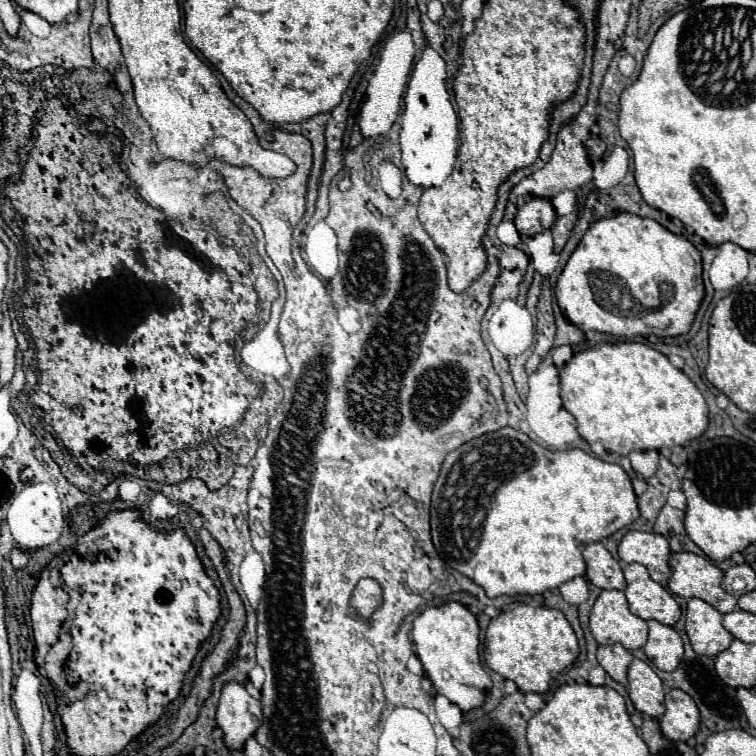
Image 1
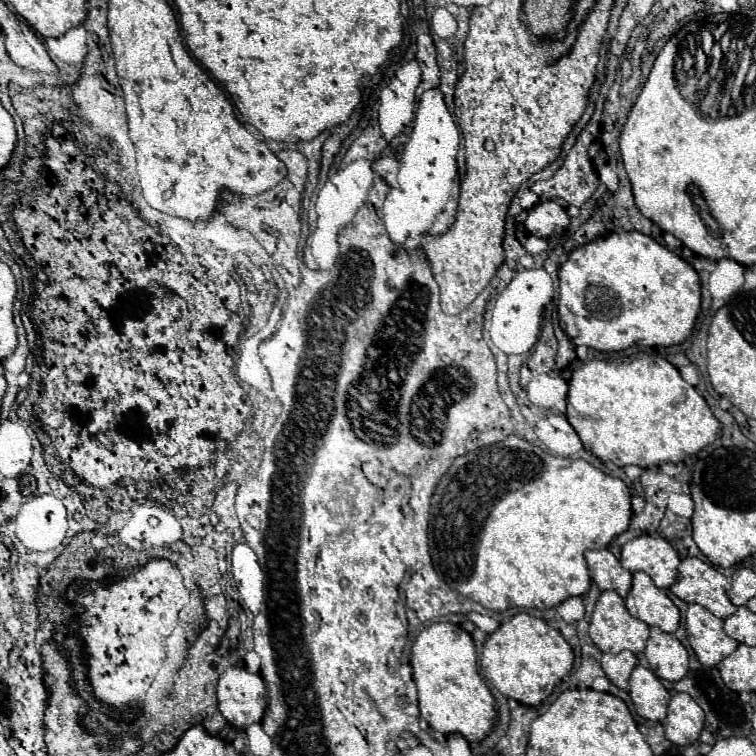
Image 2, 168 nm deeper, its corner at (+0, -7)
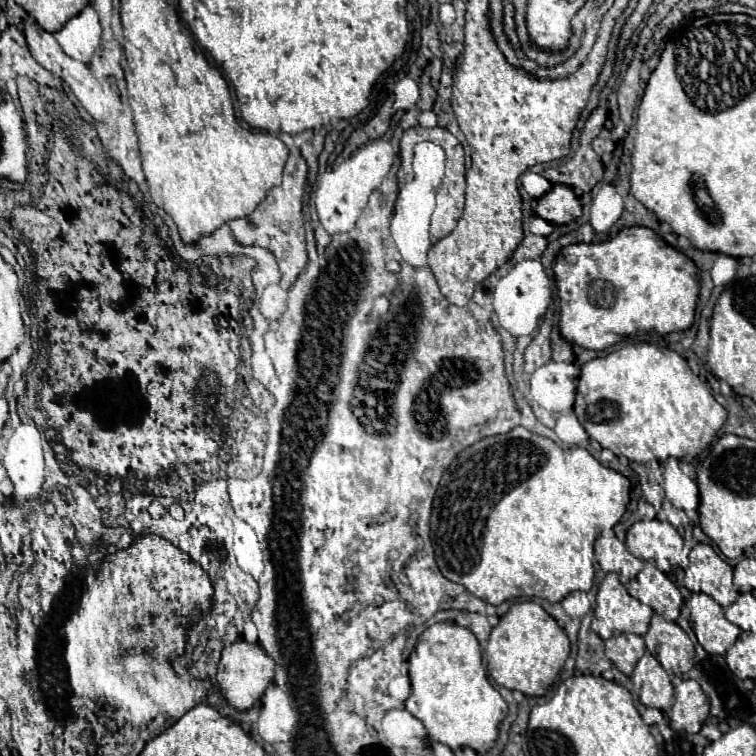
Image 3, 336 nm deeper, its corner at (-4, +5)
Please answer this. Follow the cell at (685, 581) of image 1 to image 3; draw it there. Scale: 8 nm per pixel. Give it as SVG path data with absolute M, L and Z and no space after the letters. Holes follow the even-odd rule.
M698 544L692 548L690 566L686 570L678 570L676 580L690 592L712 596L722 608L730 606L740 596L732 584L732 566L724 562L708 544Z

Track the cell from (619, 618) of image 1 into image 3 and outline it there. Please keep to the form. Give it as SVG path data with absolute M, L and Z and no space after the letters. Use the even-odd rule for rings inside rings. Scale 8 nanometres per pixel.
M608 574L598 588L592 630L604 640L620 634L644 636L650 628L652 614L654 610L650 606L626 592L618 576Z

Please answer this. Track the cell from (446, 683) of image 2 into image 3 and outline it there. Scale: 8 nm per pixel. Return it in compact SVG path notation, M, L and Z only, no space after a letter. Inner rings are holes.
M436 622L432 626L428 626L420 634L418 644L408 658L408 664L410 664L408 674L410 674L410 682L412 682L412 694L406 700L406 710L424 722L424 726L430 734L430 740L442 742L452 750L470 746L478 754L486 754L498 738L498 724L506 718L508 704L504 702L500 692L488 680L488 674L482 666L482 650L480 650L480 644L478 644L476 636L472 634L472 630L464 628L456 622Z

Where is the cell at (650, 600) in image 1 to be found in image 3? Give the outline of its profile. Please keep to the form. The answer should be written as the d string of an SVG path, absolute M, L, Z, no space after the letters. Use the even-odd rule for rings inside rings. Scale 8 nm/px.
M652 560L644 562L640 574L626 584L626 590L630 596L650 606L656 614L664 616L666 620L676 620L680 616L682 594L674 586L674 582L656 568Z

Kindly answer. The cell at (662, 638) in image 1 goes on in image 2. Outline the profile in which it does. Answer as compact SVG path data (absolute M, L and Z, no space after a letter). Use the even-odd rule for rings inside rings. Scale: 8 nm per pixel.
M650 626L644 656L662 680L678 682L688 670L688 650L672 634L662 632L658 626Z

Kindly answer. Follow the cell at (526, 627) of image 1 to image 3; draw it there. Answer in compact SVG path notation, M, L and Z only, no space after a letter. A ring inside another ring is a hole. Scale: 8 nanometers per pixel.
M516 602L492 628L486 646L488 674L490 678L508 688L518 690L526 696L544 696L560 674L570 654L570 640L564 628L536 602Z

